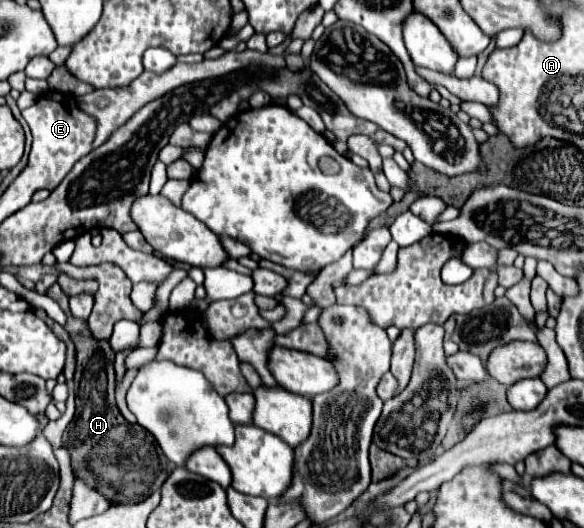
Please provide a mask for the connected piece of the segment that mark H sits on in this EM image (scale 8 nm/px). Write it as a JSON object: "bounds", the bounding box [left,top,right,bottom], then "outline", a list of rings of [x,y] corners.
{"bounds":[48,284,170,504],"outline":[[[54,284],[48,290],[48,296],[54,298],[60,304],[60,308],[68,314],[68,322],[66,322],[64,330],[70,334],[70,338],[76,346],[76,372],[74,372],[76,416],[62,436],[62,448],[66,448],[72,456],[72,468],[74,468],[76,478],[84,480],[90,488],[96,488],[102,496],[106,496],[106,500],[110,504],[138,504],[160,488],[160,484],[164,482],[164,470],[170,468],[170,462],[166,462],[166,458],[160,456],[160,448],[148,430],[144,430],[138,424],[134,424],[134,426],[128,424],[124,420],[124,416],[118,412],[114,394],[112,394],[114,392],[114,352],[110,350],[110,344],[94,342],[94,338],[90,338],[90,334],[86,332],[86,322],[72,318],[70,308],[68,308],[68,296],[60,290],[58,284]]]}

